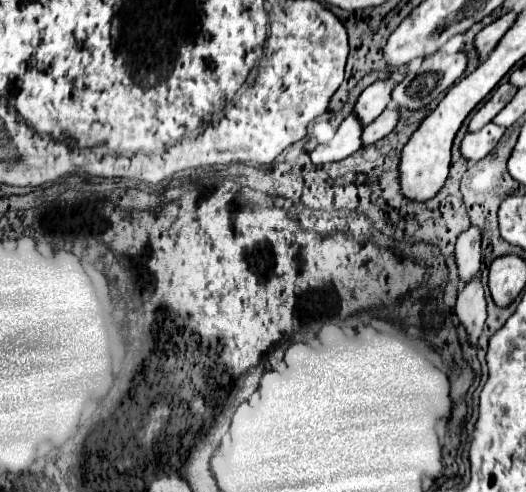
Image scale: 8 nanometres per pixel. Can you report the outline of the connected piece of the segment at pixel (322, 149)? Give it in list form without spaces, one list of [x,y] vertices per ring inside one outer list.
[[[349,114],[337,128],[335,136],[327,144],[321,144],[311,152],[311,162],[319,166],[325,162],[337,162],[337,160],[351,156],[353,152],[361,148],[361,130],[363,128],[357,116]]]

